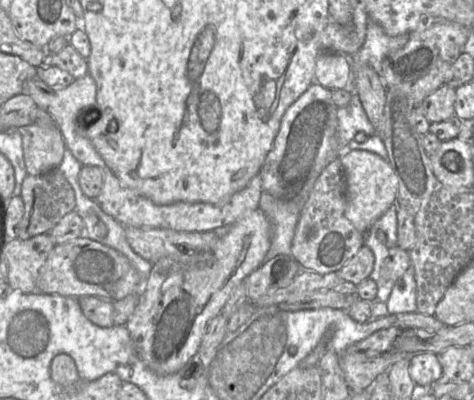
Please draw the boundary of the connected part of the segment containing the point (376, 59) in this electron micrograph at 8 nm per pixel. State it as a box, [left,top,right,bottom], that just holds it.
[348,19,410,75]

